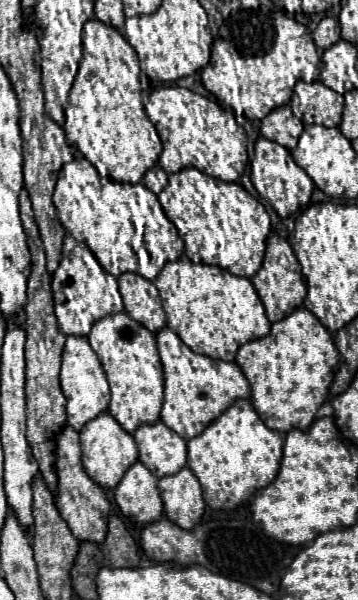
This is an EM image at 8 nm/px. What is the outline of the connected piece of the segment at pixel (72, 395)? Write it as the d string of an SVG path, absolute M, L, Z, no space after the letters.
M68 336L64 354L62 354L62 370L60 370L60 384L62 392L66 396L66 416L68 426L72 426L76 432L80 432L90 420L94 420L98 414L108 410L110 404L110 388L104 374L104 368L96 356L96 352L90 348L86 338Z

